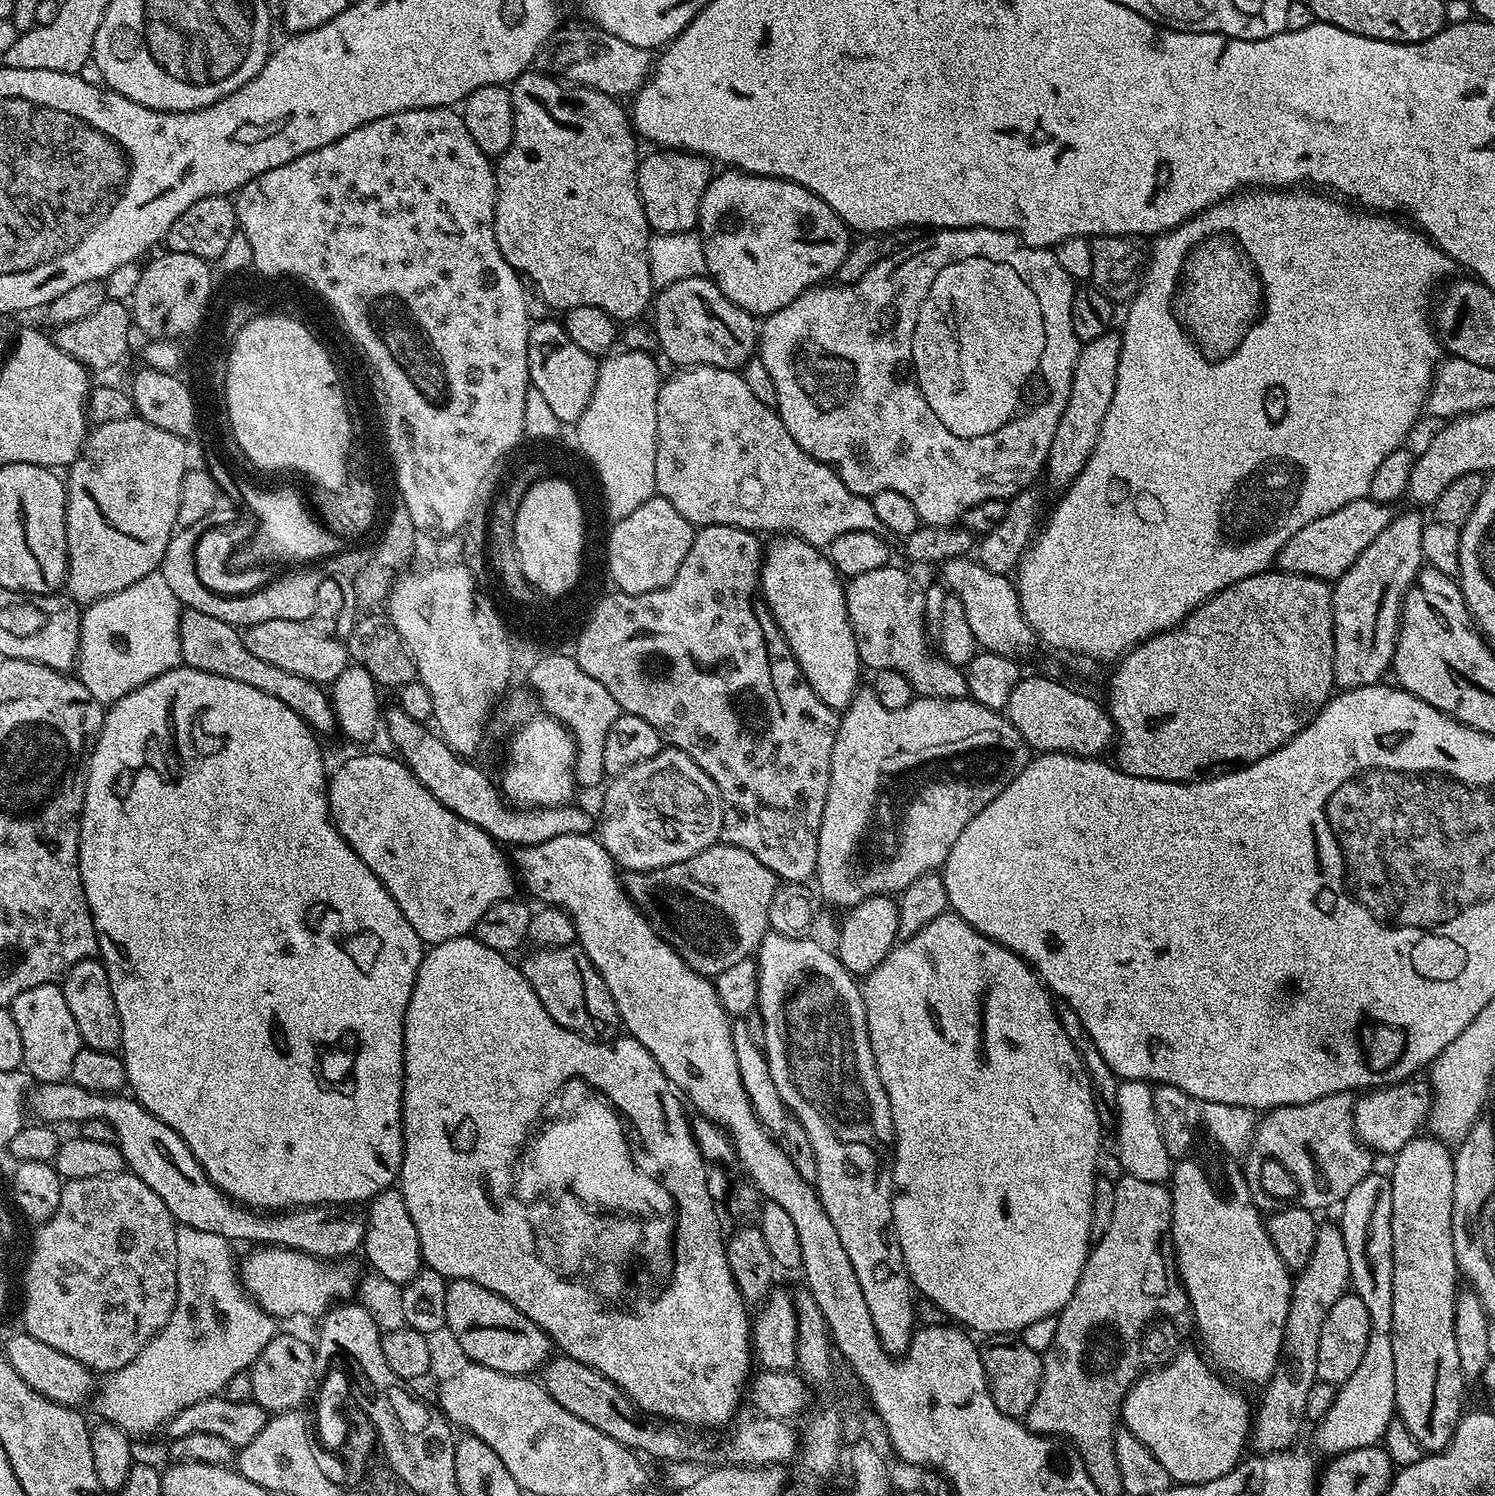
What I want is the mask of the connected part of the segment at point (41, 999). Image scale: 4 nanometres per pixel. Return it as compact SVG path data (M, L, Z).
M59 983L33 986L31 990L22 990L10 1006L14 1014L14 1023L22 1034L22 1068L36 1084L62 1084L72 1075L74 1058L81 1048L78 1022L66 1006L64 989Z

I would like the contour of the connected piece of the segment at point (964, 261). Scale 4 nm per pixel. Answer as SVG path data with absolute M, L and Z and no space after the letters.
M941 228L929 231L924 234L921 240L916 240L913 244L905 246L901 252L893 251L891 254L879 260L872 269L858 282L853 284L842 284L839 282L821 282L815 287L808 288L794 302L782 306L782 310L771 312L769 316L763 317L758 328L758 358L766 362L766 370L770 370L770 378L774 378L774 390L776 391L776 411L779 412L786 430L790 430L790 438L798 442L806 454L810 454L818 463L830 466L842 482L854 494L859 496L872 497L878 490L898 490L898 494L903 494L905 498L910 498L914 510L918 510L921 521L924 524L942 524L952 526L957 523L970 506L978 506L978 502L987 500L1008 500L1016 495L1023 488L1029 487L1036 475L1041 475L1042 469L1048 463L1048 451L1050 442L1054 440L1054 430L1058 430L1058 418L1062 418L1062 410L1066 410L1066 398L1070 398L1070 382L1072 381L1072 371L1074 362L1078 358L1082 341L1074 334L1074 322L1070 322L1070 306L1072 305L1072 294L1074 282L1058 266L1055 251L1046 248L1032 248L1024 243L1015 232L1000 232L996 228Z

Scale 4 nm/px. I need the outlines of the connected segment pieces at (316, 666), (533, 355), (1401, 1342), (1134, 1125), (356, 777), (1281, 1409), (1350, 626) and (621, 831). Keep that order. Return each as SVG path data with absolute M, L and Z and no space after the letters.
M270 618L270 622L251 624L249 628L243 629L242 635L246 650L250 650L250 654L255 657L262 658L262 662L270 662L270 666L278 666L281 670L290 670L290 674L298 674L321 686L331 685L350 664L343 639L315 633L303 620Z
M545 318L533 323L530 328L530 384L540 388L546 402L558 414L561 422L579 421L581 412L585 412L589 396L596 394L597 357L588 356L586 350L578 350L564 332L563 323Z
M1424 1134L1412 1140L1402 1150L1396 1153L1391 1161L1392 1193L1394 1194L1394 1214L1392 1215L1392 1233L1394 1234L1394 1322L1392 1323L1392 1341L1394 1342L1394 1394L1396 1395L1396 1416L1409 1431L1414 1442L1425 1453L1441 1452L1456 1432L1456 1426L1460 1422L1462 1409L1460 1403L1464 1400L1464 1387L1466 1381L1462 1374L1462 1366L1458 1362L1458 1345L1454 1339L1454 1306L1456 1305L1456 1293L1458 1291L1458 1273L1456 1259L1454 1258L1454 1234L1450 1226L1450 1214L1454 1206L1454 1166L1452 1158L1453 1149L1443 1139L1433 1138Z
M1120 1080L1116 1085L1116 1156L1123 1171L1146 1182L1164 1184L1170 1176L1170 1157L1162 1146L1162 1134L1156 1125L1152 1105L1153 1085L1146 1080Z
M364 752L361 756L352 756L349 760L342 761L333 772L331 769L326 780L326 791L328 794L328 819L340 831L342 838L354 850L354 854L358 854L358 858L362 858L362 862L366 862L366 866L370 866L370 870L374 870L374 874L382 882L382 886L386 886L390 898L394 898L394 902L398 902L398 910L402 910L406 922L410 922L410 926L414 926L414 934L418 934L418 938L423 940L425 945L441 944L459 936L469 935L475 929L478 918L482 918L482 914L486 914L486 910L490 910L490 906L494 906L494 902L511 900L517 895L518 880L514 875L514 868L509 857L508 860L504 857L505 849L493 840L490 834L486 834L478 826L466 822L446 806L442 806L442 802L438 802L438 798L434 798L434 794L430 794L430 790L426 790L426 786L422 786L422 782L418 782L418 778L414 778L414 774L405 766L403 760L395 755L383 756L380 752Z
M1321 1223L1316 1229L1310 1262L1295 1277L1292 1285L1290 1314L1284 1327L1282 1371L1263 1385L1264 1397L1254 1408L1250 1444L1257 1453L1287 1452L1293 1447L1300 1427L1306 1424L1306 1398L1310 1386L1318 1383L1318 1341L1322 1322L1330 1314L1330 1306L1349 1291L1350 1258L1346 1258L1346 1242L1342 1242L1339 1223Z
M1416 512L1393 515L1390 526L1358 554L1358 562L1331 585L1334 634L1334 684L1337 689L1379 684L1389 675L1404 596L1425 563L1422 534L1426 520Z
M671 746L661 747L654 758L646 758L630 766L619 776L611 777L603 789L604 801L598 812L598 839L606 851L611 854L621 869L628 872L649 872L674 862L682 862L720 840L720 831L724 821L724 803L718 786L682 750Z

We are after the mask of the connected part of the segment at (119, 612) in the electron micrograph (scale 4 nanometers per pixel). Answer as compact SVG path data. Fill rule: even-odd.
M159 570L87 605L80 614L80 654L74 665L82 686L100 704L111 706L158 674L181 667L181 611L178 598Z

